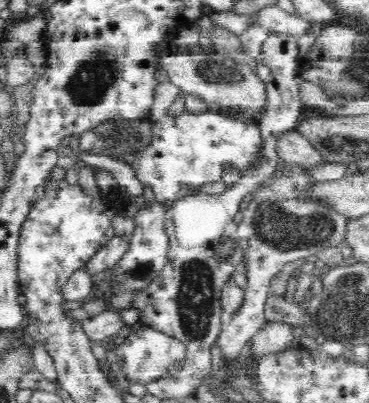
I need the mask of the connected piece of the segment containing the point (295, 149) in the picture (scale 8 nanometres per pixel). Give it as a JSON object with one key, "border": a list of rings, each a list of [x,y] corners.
{"border":[[[294,129],[278,134],[275,150],[282,162],[312,167],[324,163],[308,140],[300,136]]]}

